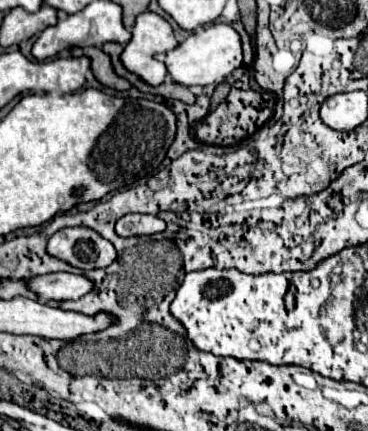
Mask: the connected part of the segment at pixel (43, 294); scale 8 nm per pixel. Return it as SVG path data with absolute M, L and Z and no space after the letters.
M50 273L42 279L34 279L30 287L34 287L34 291L38 291L40 299L44 301L66 301L80 299L82 295L90 293L94 289L94 281L76 273Z

